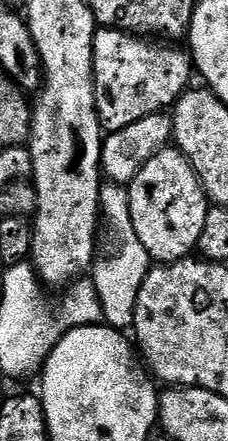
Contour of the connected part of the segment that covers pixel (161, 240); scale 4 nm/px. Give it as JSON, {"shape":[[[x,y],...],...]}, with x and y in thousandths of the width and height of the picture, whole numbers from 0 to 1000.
{"shape":[[[728,331],[623,376],[557,429],[592,531],[662,590],[737,603],[772,590],[816,587],[860,565],[925,469],[829,361],[772,333]]]}

